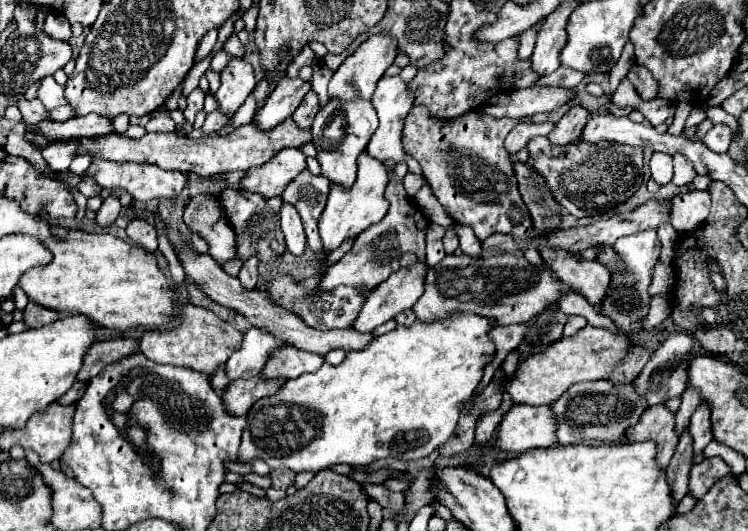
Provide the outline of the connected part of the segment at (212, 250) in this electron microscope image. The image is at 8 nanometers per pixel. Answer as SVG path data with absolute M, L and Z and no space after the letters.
M213 192L193 196L185 208L183 222L209 244L209 256L219 266L235 258L235 230Z

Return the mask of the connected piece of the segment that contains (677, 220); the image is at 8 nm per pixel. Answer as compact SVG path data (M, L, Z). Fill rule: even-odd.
M691 190L687 194L679 194L673 198L671 208L671 224L679 232L691 232L705 222L711 208L709 192Z

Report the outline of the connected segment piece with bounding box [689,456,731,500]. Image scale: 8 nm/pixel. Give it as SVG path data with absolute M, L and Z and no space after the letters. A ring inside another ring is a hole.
M715 456L715 458L705 458L701 464L695 464L691 468L691 476L689 476L689 492L699 500L703 498L711 486L725 478L727 474L731 474L731 468L723 462L723 458Z

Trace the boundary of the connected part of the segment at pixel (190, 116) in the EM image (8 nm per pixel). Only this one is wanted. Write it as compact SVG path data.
M195 88L195 90L187 96L187 108L185 108L185 112L183 112L183 116L185 116L187 122L193 124L197 112L203 110L203 100L205 100L205 94L199 92L199 88Z

